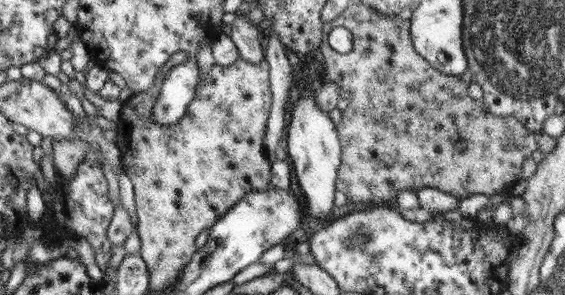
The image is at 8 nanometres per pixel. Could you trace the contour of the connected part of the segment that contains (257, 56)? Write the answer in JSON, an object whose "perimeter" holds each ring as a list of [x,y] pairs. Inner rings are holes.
{"perimeter":[[[238,16],[231,23],[229,38],[236,44],[241,58],[253,65],[260,65],[265,60],[265,50],[261,48],[261,35],[258,29]]]}

